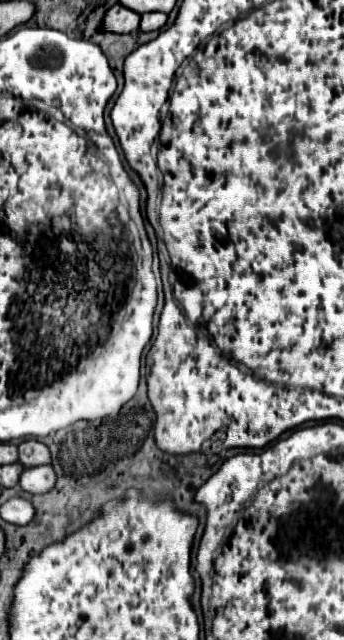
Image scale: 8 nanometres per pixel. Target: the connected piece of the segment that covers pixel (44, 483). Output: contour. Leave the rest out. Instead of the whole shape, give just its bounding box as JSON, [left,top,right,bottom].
[19,466,55,494]

